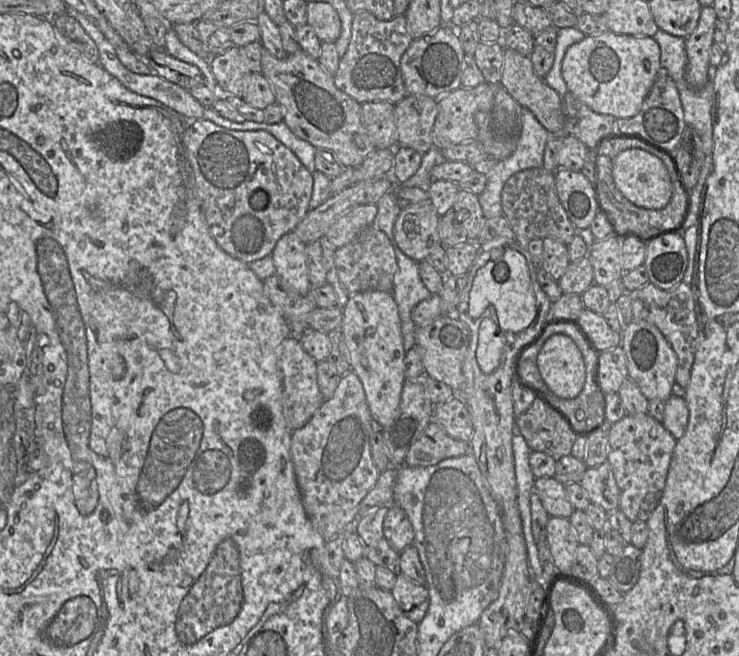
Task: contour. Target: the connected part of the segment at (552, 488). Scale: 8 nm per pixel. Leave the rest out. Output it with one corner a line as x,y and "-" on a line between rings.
554,477
535,479
534,493
550,517
569,518
575,510
567,497
565,485

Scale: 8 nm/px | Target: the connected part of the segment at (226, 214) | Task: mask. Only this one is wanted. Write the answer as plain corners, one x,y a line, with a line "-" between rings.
192,120
187,122
183,147
196,196
211,236
222,250
244,263
270,256
278,240
292,232
310,209
313,172
269,132
232,130
209,120

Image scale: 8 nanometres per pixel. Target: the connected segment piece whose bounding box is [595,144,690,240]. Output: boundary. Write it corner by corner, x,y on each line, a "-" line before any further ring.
646,144
647,148
652,148
662,153
671,163
675,171
677,181
672,183
672,197
666,207
659,210
645,209
635,206
627,200
617,189
612,175
613,159
607,156
601,156
598,160
596,170
595,190
597,202
609,218
612,219
616,230
623,231
625,234
635,234
642,240
651,240
652,238
670,231
677,231
686,224
688,212
688,192
687,186
672,156
658,146

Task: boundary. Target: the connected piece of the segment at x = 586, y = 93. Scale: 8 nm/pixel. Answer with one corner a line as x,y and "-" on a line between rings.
606,31
586,36
571,45
562,60
561,74
568,92
594,112
631,118
641,109
661,67
660,47
653,37
636,37

